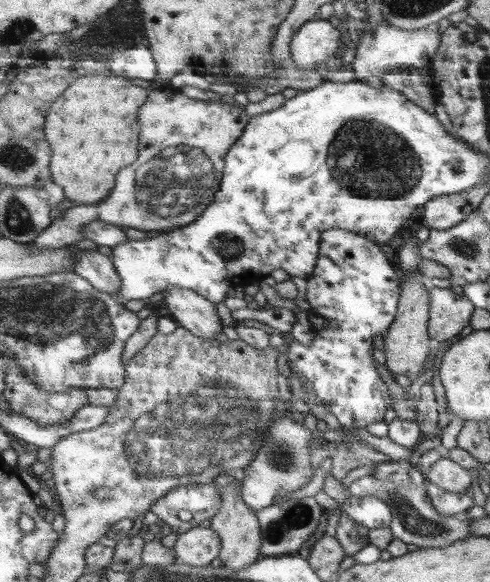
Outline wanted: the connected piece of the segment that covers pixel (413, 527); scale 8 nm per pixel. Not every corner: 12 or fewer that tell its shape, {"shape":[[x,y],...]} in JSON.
{"shape":[[371,476],[355,480],[353,497],[389,504],[394,538],[419,548],[471,537],[466,512],[434,510],[423,487],[393,487]]}

